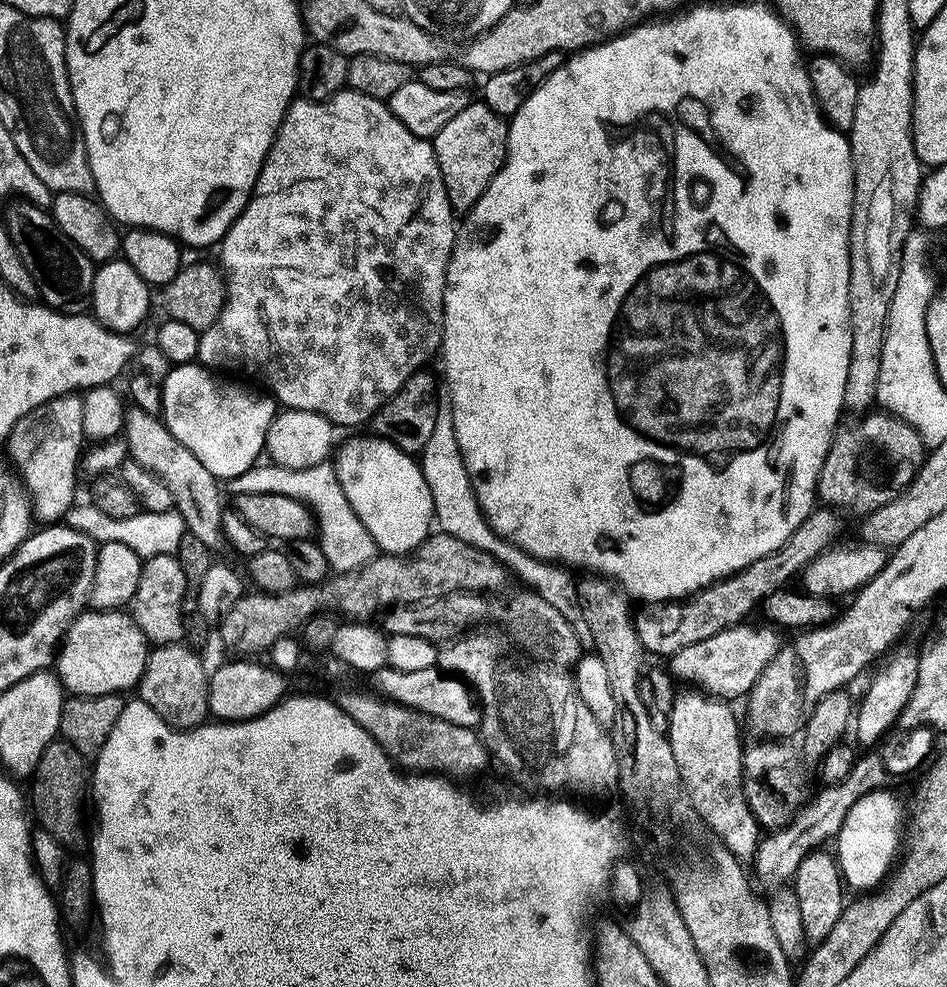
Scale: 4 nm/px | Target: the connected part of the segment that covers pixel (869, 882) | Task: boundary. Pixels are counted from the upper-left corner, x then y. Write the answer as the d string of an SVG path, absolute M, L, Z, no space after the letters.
M888 790L878 791L878 792L872 792L868 796L862 798L860 802L852 810L849 812L849 816L845 820L845 825L842 826L841 834L838 839L838 847L840 846L840 852L838 851L838 863L840 865L841 873L844 877L844 883L847 885L849 889L857 888L858 891L860 891L860 894L867 893L869 890L867 888L872 888L875 886L875 884L878 884L877 886L883 885L885 881L889 879L893 875L894 869L897 867L898 864L898 858L896 860L896 855L901 855L902 852L902 840L900 844L900 831L905 831L906 828L906 818L904 822L904 808L902 805L900 805L900 800L896 796L891 796Z

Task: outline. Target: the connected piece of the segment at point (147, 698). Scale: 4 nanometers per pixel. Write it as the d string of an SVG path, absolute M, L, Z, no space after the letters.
M181 643L155 647L148 655L146 674L140 680L138 698L176 731L197 731L210 716L210 672L194 651Z

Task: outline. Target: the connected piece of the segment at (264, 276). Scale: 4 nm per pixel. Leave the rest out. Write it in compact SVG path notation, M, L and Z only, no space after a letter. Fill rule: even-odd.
M351 90L342 91L326 102L297 99L288 109L278 130L256 189L252 191L248 209L237 218L236 225L222 241L222 271L228 286L228 301L224 304L216 325L200 337L199 363L209 370L225 368L228 372L237 372L252 380L261 380L285 409L324 416L337 429L356 428L364 423L367 425L406 386L406 382L417 372L427 369L427 364L435 356L437 359L438 353L443 349L448 267L456 245L457 231L458 220L446 194L446 182L438 166L433 141L410 134L410 130L406 130L406 126L398 122L385 101ZM256 340L272 342L270 348L276 350L256 350L260 348Z

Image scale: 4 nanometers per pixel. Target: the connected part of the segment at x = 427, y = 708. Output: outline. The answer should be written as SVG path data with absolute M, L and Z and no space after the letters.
M385 666L375 673L374 680L375 691L385 700L393 700L396 704L406 706L410 710L418 710L430 718L442 718L442 722L454 722L454 726L473 730L481 727L482 713L475 691L463 680L440 671L439 667L406 674L402 670Z

